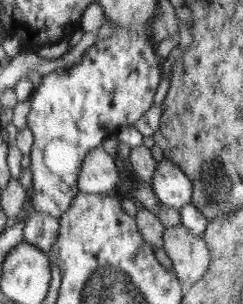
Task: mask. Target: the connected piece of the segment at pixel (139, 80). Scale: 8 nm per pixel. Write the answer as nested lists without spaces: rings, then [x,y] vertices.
[[[118,29],[110,38],[93,44],[76,65],[68,65],[62,71],[44,75],[42,82],[32,91],[31,109],[27,115],[28,128],[32,129],[34,135],[30,151],[33,184],[28,203],[30,208],[56,218],[63,216],[81,192],[79,175],[85,156],[100,146],[109,134],[143,118],[153,106],[153,97],[161,79],[161,62],[153,52],[152,42],[143,35],[125,29]]]

